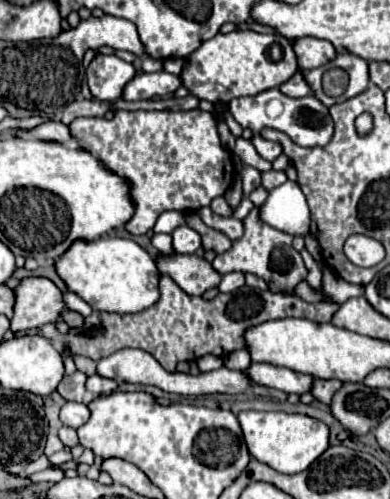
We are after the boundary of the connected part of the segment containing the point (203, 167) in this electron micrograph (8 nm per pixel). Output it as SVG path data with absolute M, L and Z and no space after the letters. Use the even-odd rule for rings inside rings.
M116 110L114 116L108 118L76 118L70 124L72 136L84 150L96 152L106 168L112 172L124 174L132 182L132 198L136 202L136 212L132 220L126 224L126 230L134 236L146 234L156 218L166 210L194 212L200 206L208 206L212 198L222 196L234 180L234 162L232 154L222 148L220 136L216 130L216 120L204 110L190 112L172 112L172 110Z

